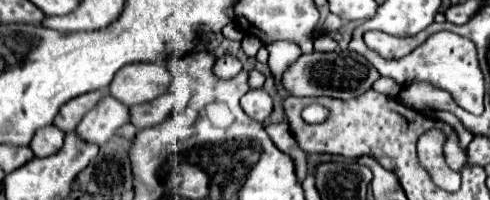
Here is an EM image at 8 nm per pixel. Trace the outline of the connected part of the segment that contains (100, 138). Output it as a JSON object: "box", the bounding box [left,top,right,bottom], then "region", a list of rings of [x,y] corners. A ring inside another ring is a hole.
{"box":[76,97,130,145],"region":[[[114,97],[102,99],[76,127],[76,135],[92,145],[108,143],[116,131],[130,121],[130,111]]]}

